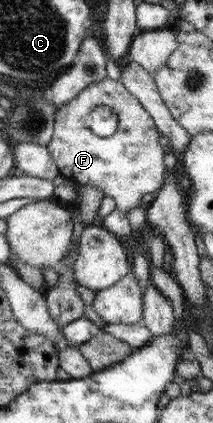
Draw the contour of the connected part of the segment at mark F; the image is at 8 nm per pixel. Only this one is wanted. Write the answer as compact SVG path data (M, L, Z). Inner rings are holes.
M107 77L60 106L54 116L53 136L46 147L63 176L80 185L100 188L105 197L113 198L117 209L128 212L142 205L142 196L163 186L167 170L163 156L167 148L159 143L159 130L149 111L121 83ZM103 106L111 108L118 118L117 130L105 138L95 134L85 120L92 110Z

